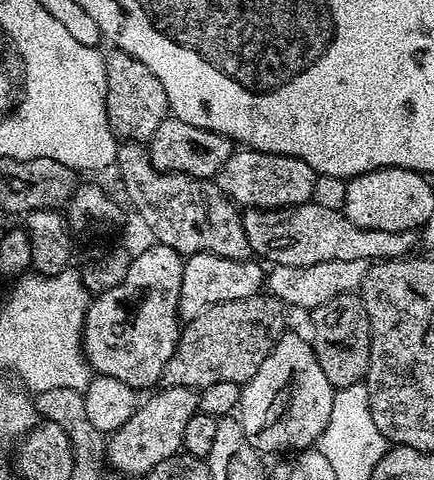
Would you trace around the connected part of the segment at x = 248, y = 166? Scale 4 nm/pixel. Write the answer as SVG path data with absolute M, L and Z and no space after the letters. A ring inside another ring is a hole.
M237 149L221 166L215 182L238 208L271 211L275 207L294 207L310 202L318 177L311 165L302 159L290 155L273 155L269 151Z

